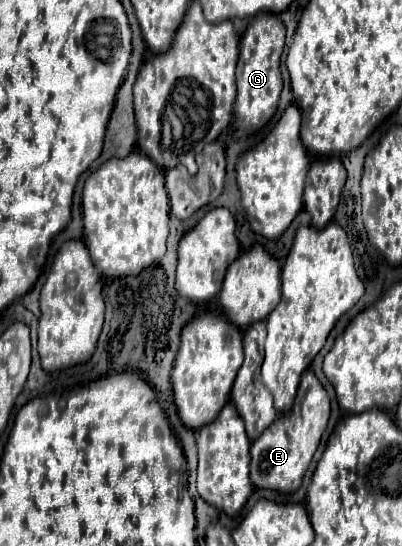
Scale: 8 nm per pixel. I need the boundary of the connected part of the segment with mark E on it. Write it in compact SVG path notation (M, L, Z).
M309 368L301 376L301 384L289 412L279 414L273 426L267 426L261 438L251 442L251 480L259 488L279 490L279 492L295 492L301 486L303 474L319 446L319 440L327 428L331 414L331 404L325 388L321 386L315 372Z

